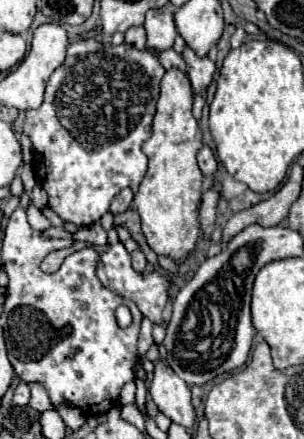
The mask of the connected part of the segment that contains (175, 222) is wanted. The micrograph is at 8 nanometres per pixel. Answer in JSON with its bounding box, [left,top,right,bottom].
[134,68,202,260]

